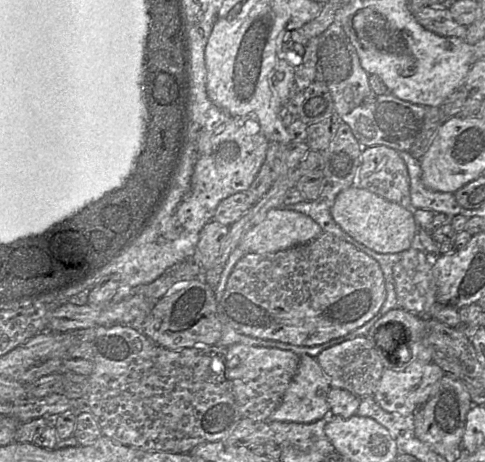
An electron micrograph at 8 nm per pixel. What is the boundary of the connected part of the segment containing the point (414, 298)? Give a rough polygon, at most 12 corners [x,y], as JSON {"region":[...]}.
{"region":[[412,247],[393,267],[397,307],[457,327],[437,301],[435,259]]}

